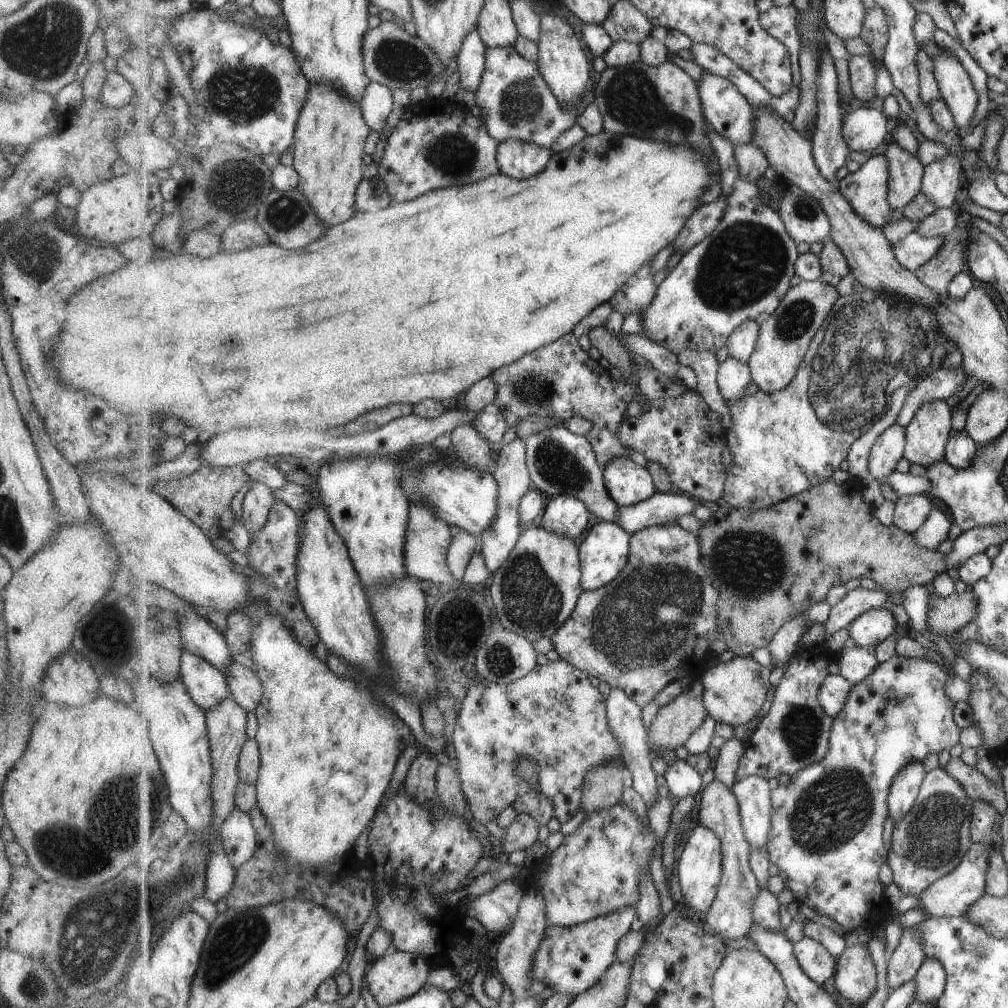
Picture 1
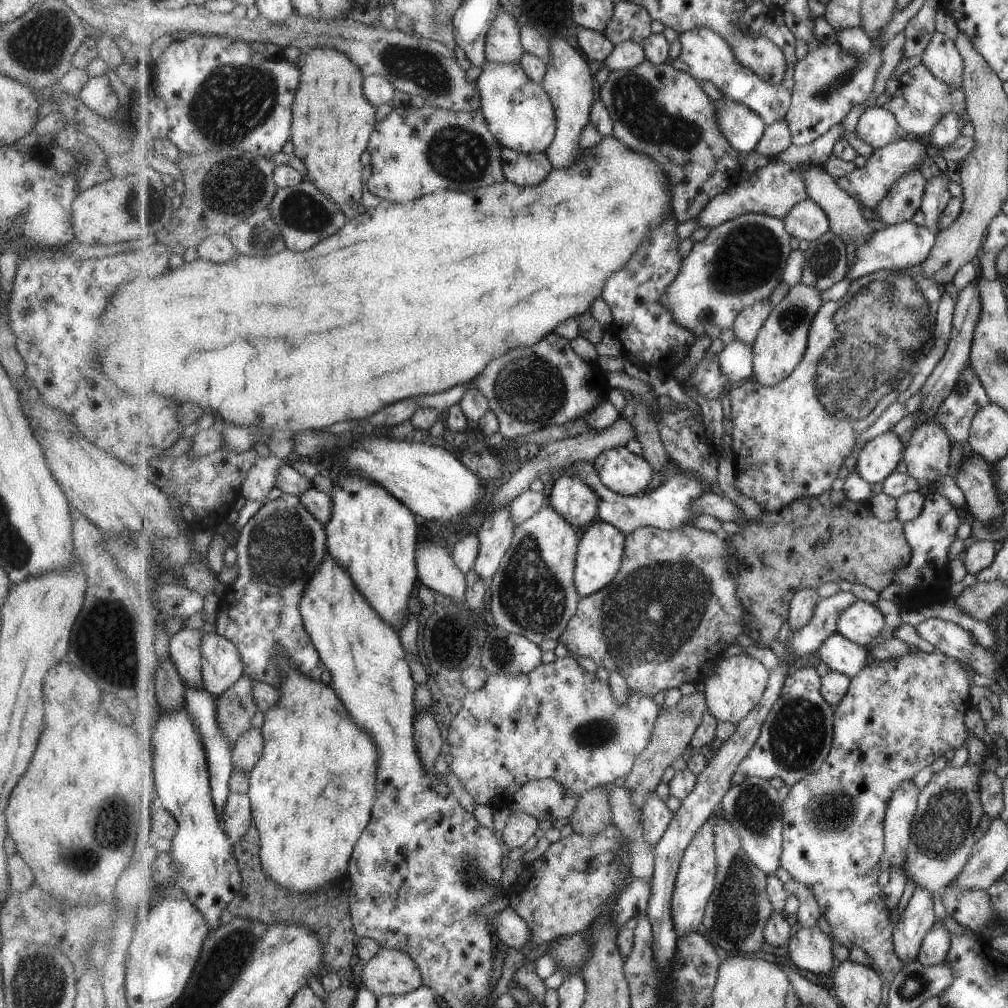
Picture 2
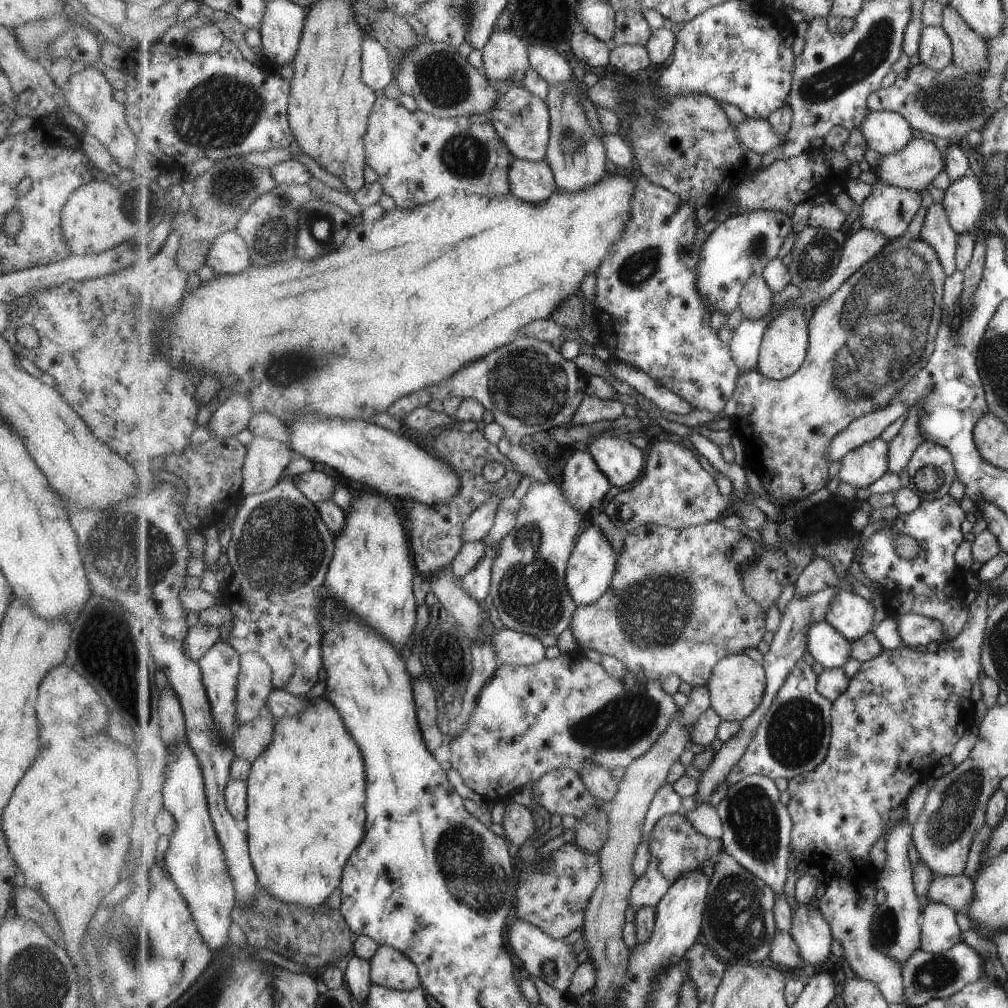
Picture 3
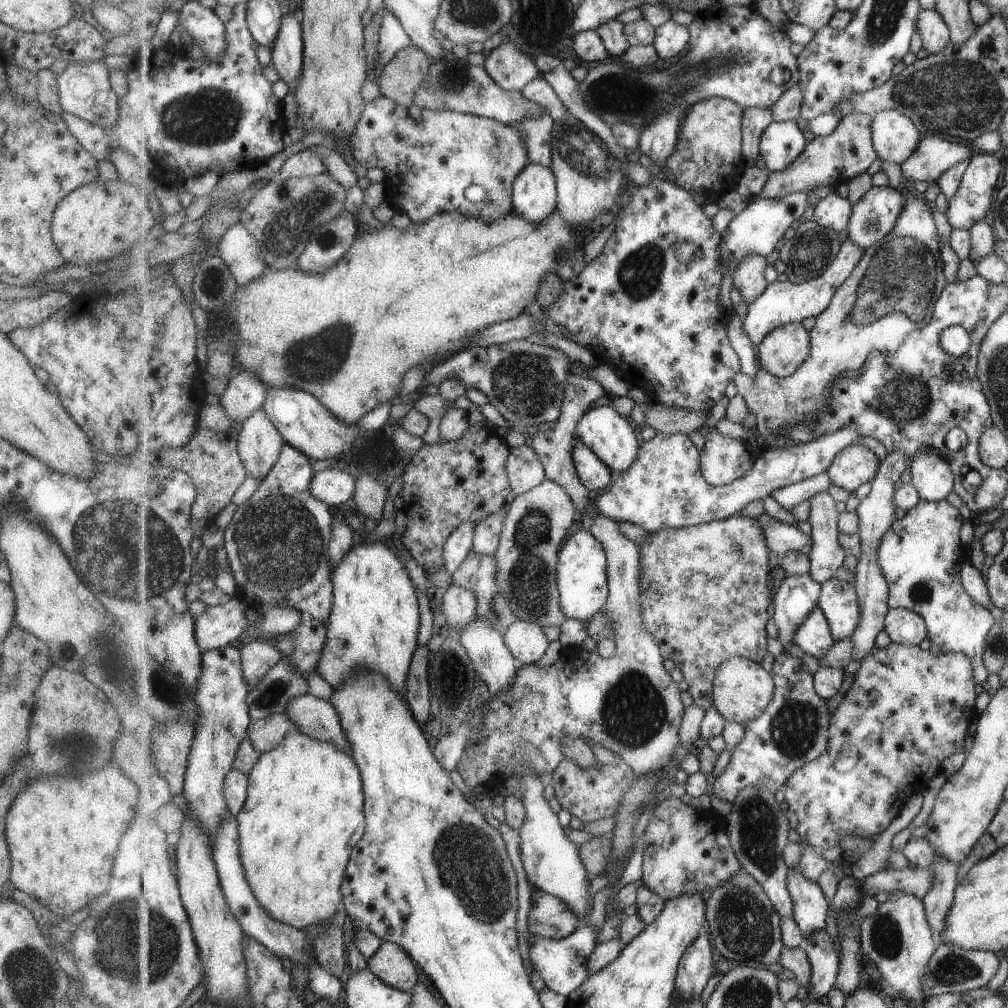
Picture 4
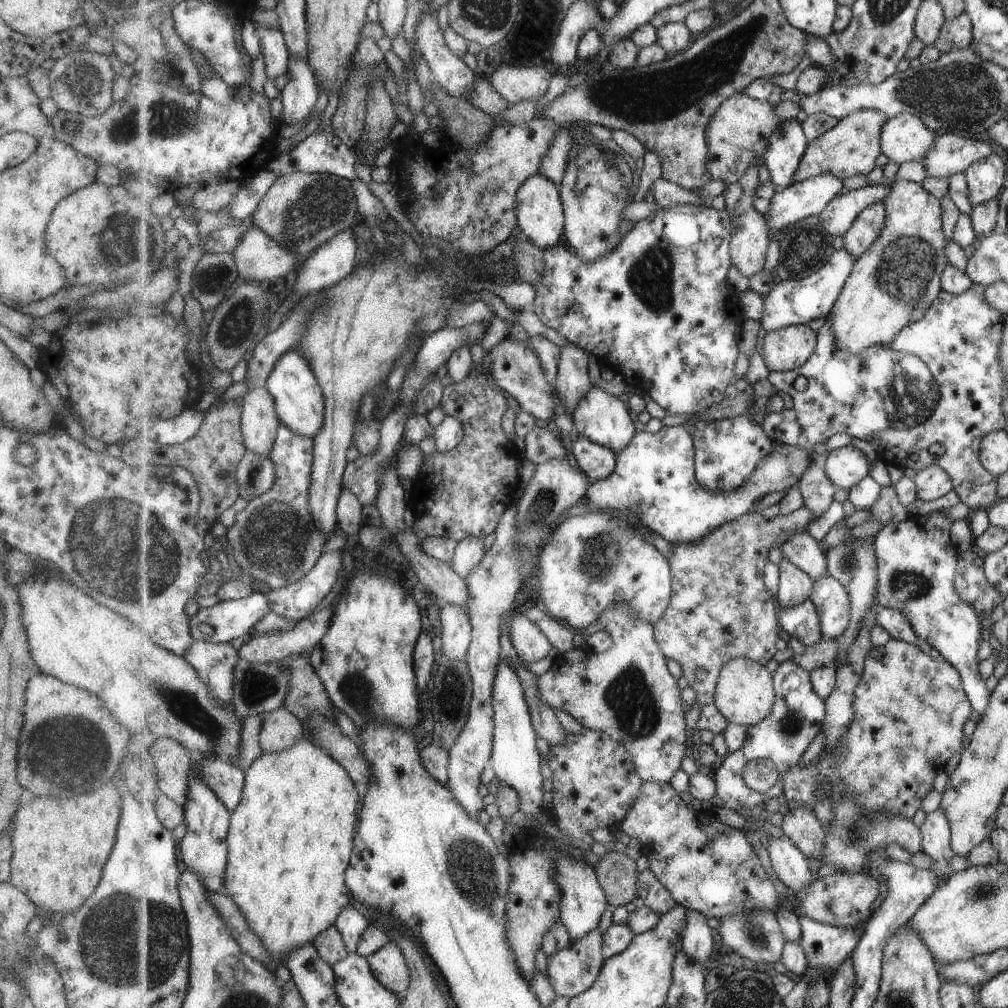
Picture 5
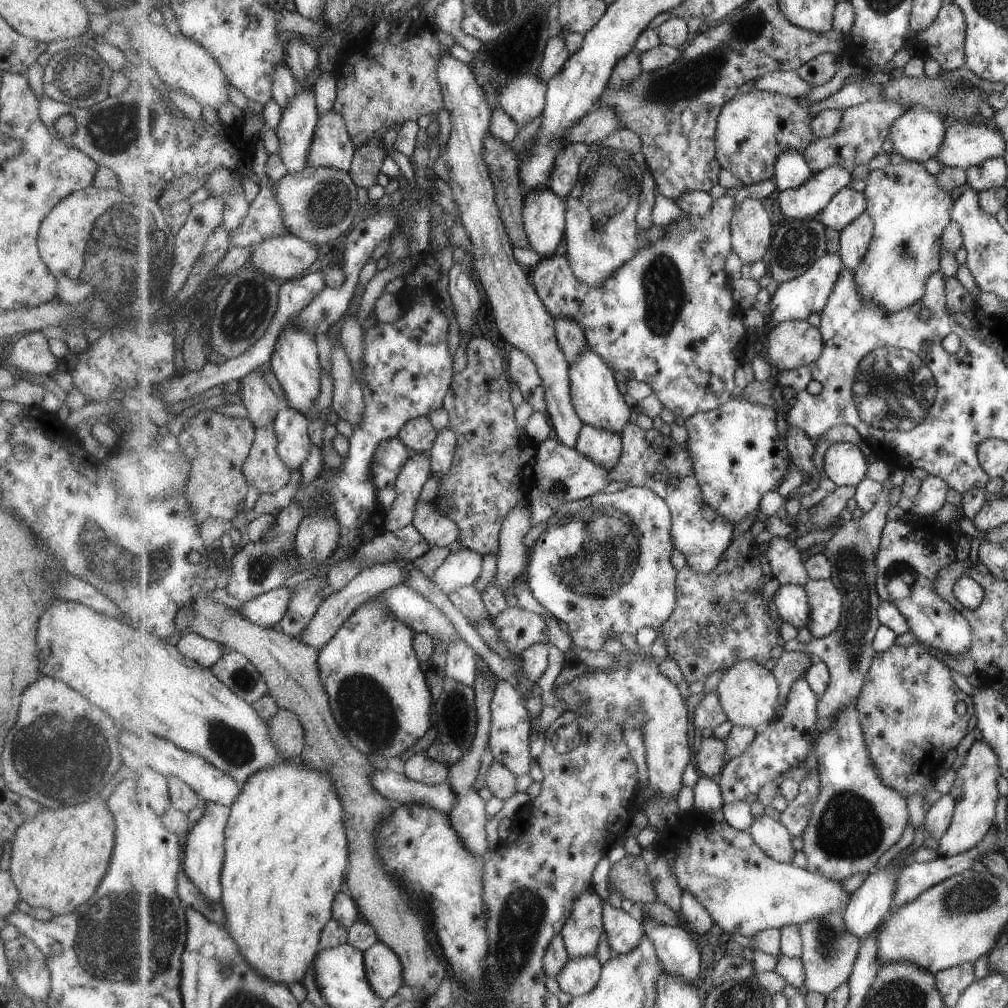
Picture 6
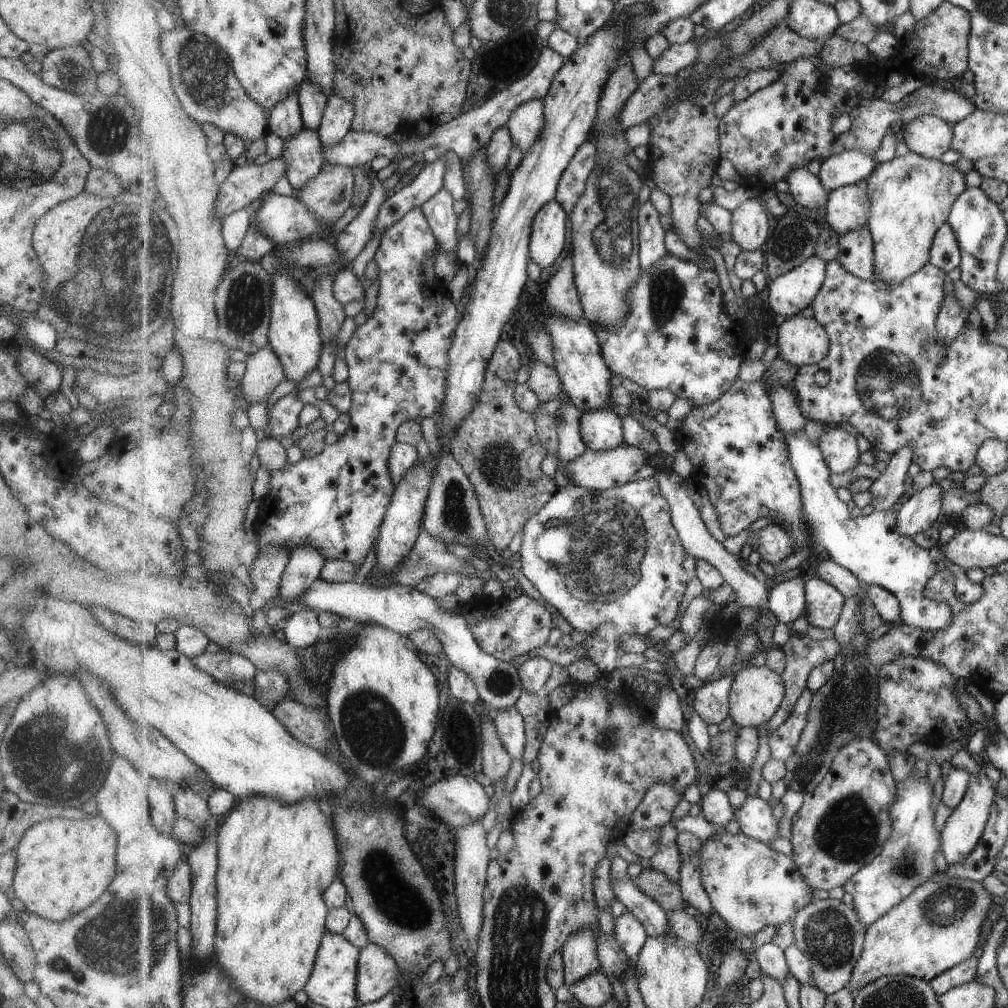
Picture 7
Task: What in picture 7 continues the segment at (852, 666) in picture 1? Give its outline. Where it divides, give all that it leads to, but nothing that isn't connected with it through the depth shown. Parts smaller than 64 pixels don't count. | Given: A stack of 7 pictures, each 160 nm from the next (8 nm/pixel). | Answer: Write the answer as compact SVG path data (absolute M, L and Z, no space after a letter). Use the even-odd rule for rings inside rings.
M798 576L770 590L768 608L779 622L791 626L799 616L806 614L806 581Z

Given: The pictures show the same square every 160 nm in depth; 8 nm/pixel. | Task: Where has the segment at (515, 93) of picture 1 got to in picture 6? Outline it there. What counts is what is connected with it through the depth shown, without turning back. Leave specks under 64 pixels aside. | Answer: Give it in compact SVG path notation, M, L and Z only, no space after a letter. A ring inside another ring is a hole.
M569 143L566 147L563 147L557 158L557 164L548 185L565 200L582 173L583 156L589 152L587 145L585 143Z

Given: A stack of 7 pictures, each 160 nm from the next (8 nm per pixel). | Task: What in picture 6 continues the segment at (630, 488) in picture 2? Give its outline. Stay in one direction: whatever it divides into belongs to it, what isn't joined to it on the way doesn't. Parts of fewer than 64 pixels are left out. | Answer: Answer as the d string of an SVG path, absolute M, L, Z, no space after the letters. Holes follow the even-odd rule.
M589 346L578 360L570 365L570 379L574 405L585 425L621 435L625 427L633 422L633 410L626 399L627 395L621 394L617 388L613 369Z

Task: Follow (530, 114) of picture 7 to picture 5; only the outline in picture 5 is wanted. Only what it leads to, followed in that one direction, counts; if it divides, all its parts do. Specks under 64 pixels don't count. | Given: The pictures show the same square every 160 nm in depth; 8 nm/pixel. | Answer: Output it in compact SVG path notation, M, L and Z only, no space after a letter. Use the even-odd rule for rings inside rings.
M543 64L520 67L507 65L498 66L490 81L512 106L521 101L545 96L553 75L554 71Z

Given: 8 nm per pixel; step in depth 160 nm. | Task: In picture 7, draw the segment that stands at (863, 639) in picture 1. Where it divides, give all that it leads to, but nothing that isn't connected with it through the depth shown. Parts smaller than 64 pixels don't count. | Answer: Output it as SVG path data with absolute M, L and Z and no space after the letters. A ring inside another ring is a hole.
M821 577L806 581L807 621L814 627L831 630L839 622L847 597Z

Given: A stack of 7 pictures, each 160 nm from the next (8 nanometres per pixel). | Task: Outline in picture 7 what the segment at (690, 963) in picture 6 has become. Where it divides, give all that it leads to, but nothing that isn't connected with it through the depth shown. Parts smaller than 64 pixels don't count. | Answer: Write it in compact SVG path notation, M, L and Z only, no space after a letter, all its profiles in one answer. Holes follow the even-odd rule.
M633 879L619 881L613 886L615 899L644 922L651 937L661 936L670 930L668 912L654 898L644 893Z

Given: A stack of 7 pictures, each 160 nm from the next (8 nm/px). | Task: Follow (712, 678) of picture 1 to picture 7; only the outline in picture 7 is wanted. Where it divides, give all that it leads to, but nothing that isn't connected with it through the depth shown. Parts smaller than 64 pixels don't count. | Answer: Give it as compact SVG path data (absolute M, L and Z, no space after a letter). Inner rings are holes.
M747 664L738 671L730 694L730 716L740 727L759 728L769 722L786 698L786 682L782 675L772 671L767 664L763 667Z

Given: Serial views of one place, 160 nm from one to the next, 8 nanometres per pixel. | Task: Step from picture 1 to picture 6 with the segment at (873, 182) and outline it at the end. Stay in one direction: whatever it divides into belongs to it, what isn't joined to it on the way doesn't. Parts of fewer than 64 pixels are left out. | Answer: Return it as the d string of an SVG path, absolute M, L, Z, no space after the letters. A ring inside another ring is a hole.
M967 121L949 122L942 147L936 154L943 167L962 168L979 164L991 157L1003 157L1005 142L997 130Z

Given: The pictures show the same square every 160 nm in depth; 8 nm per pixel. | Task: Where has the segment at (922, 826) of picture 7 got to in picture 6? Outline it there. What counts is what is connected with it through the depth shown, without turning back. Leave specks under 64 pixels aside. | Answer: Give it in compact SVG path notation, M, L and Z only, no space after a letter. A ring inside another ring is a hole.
M910 853L901 867L888 864L885 870L869 874L865 882L852 893L851 902L844 912L847 930L863 939L879 928L892 910L902 868L911 862Z

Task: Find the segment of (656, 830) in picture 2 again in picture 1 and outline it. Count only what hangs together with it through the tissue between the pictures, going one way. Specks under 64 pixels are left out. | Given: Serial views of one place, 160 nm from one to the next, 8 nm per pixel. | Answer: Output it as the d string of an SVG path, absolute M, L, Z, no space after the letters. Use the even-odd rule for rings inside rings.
M611 689L607 704L609 726L617 737L619 744L625 749L622 752L622 758L626 768L633 776L632 786L643 795L648 805L655 804L659 800L660 784L657 784L656 772L652 765L652 760L656 754L650 749L650 744L647 740L649 728L644 722L644 708L639 706L623 689Z

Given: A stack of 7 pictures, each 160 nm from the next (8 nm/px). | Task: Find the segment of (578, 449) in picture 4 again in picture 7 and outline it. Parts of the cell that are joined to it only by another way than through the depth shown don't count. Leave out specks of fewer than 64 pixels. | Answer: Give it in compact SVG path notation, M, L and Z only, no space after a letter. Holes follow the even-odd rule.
M608 408L584 413L581 422L583 440L588 449L606 451L626 442L622 416Z

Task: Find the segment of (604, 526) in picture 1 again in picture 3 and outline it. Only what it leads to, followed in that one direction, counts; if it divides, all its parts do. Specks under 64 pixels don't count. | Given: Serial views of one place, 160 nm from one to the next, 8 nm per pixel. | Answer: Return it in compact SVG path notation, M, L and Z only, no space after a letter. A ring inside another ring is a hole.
M586 523L573 548L567 568L566 584L577 606L589 606L589 604L599 602L603 598L603 594L611 587L618 569L619 553L615 552L611 540L607 540L607 536L603 536L603 534L605 532L601 528Z

